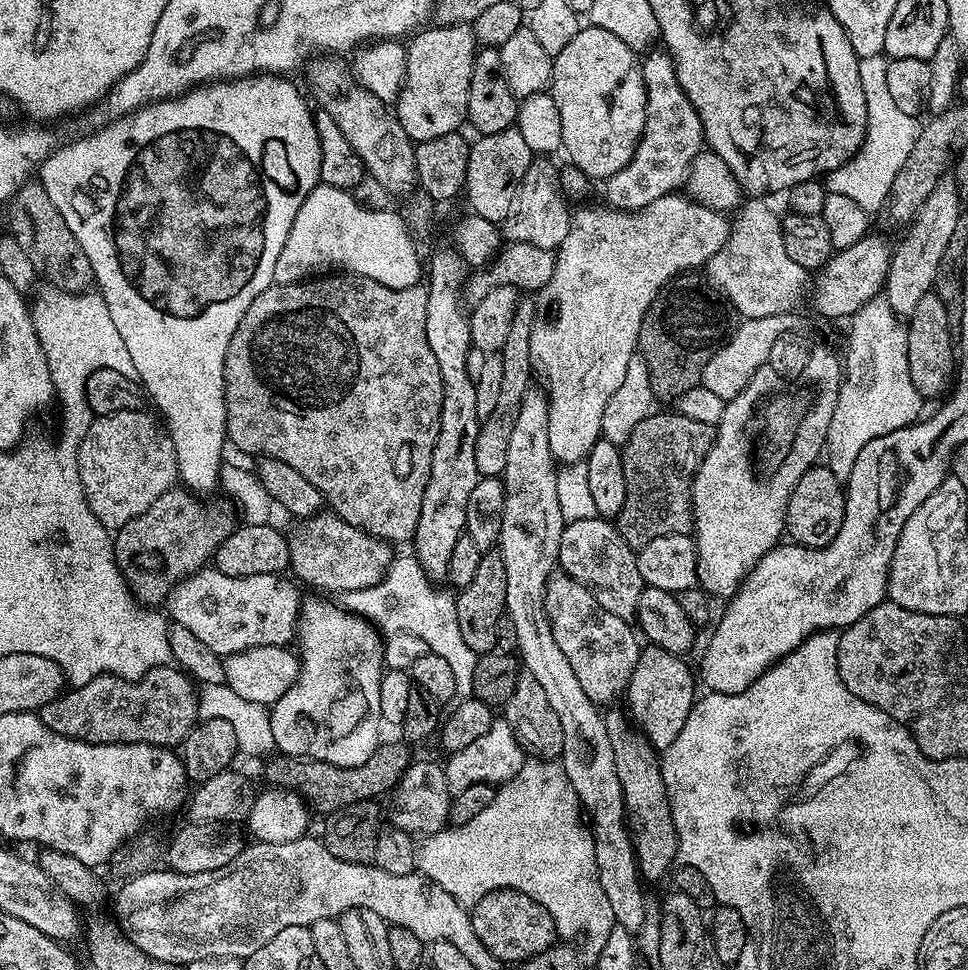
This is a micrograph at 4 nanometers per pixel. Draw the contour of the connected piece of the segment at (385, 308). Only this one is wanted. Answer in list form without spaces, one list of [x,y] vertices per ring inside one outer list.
[[[324,274],[319,278],[305,279],[299,284],[273,283],[271,288],[258,294],[258,298],[250,302],[250,310],[242,314],[242,322],[238,322],[238,330],[234,330],[230,338],[224,359],[227,443],[248,456],[269,456],[278,462],[286,462],[286,466],[294,466],[302,478],[314,482],[316,489],[324,495],[327,507],[335,515],[393,546],[416,539],[418,514],[422,514],[422,498],[430,478],[430,462],[434,458],[442,418],[442,374],[438,374],[434,350],[430,350],[430,342],[426,342],[427,301],[427,287],[420,282],[405,288],[391,288],[365,276]]]

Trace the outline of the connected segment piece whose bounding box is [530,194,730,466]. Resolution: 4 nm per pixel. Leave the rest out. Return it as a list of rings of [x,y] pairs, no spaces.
[[[687,194],[663,196],[654,202],[650,202],[650,206],[635,210],[621,210],[611,206],[603,207],[580,208],[572,212],[570,230],[566,230],[566,238],[562,238],[559,248],[555,249],[554,252],[556,265],[552,275],[550,293],[552,292],[552,300],[556,303],[556,316],[550,317],[549,320],[537,319],[534,331],[530,334],[532,363],[535,371],[539,375],[541,372],[544,375],[545,382],[548,383],[548,388],[546,387],[546,395],[549,399],[548,433],[550,434],[552,458],[564,466],[583,461],[587,457],[588,451],[595,446],[596,441],[601,439],[600,427],[602,426],[602,414],[606,414],[606,402],[610,402],[614,390],[618,390],[618,386],[622,386],[622,378],[626,378],[626,366],[630,366],[630,358],[637,355],[640,343],[640,327],[644,321],[646,310],[654,302],[654,298],[666,285],[672,283],[674,277],[687,273],[689,270],[703,269],[708,260],[714,254],[718,254],[718,250],[722,250],[722,246],[728,241],[730,231],[729,217],[723,211],[716,211],[711,209],[710,206],[702,205]]]

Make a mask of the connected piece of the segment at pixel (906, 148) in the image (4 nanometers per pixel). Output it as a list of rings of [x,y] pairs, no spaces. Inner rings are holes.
[[[883,55],[866,56],[860,62],[862,78],[862,94],[866,94],[866,138],[864,144],[852,159],[846,161],[838,170],[827,173],[823,177],[824,187],[834,194],[842,194],[845,198],[858,202],[862,210],[870,214],[883,209],[888,203],[890,186],[894,186],[894,178],[898,178],[898,170],[906,163],[910,150],[914,150],[914,142],[918,142],[921,121],[915,116],[905,114],[890,99],[890,89],[886,86],[886,60]]]

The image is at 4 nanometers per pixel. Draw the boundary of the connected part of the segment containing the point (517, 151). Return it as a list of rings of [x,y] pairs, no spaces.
[[[516,126],[498,130],[498,134],[486,134],[471,141],[468,149],[466,182],[463,195],[468,196],[471,215],[481,216],[496,225],[503,225],[513,215],[514,205],[518,200],[520,183],[530,170],[534,154],[526,146],[525,139]]]

